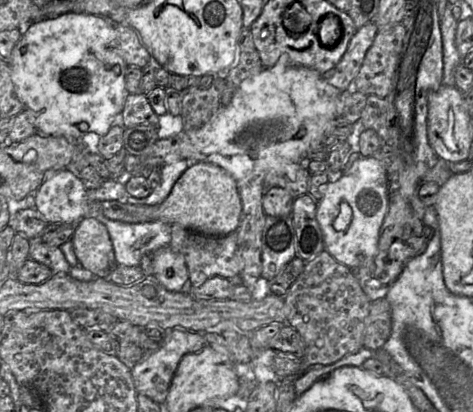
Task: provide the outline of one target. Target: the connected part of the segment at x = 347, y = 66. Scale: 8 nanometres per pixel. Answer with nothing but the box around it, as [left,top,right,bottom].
[323,21,378,92]

